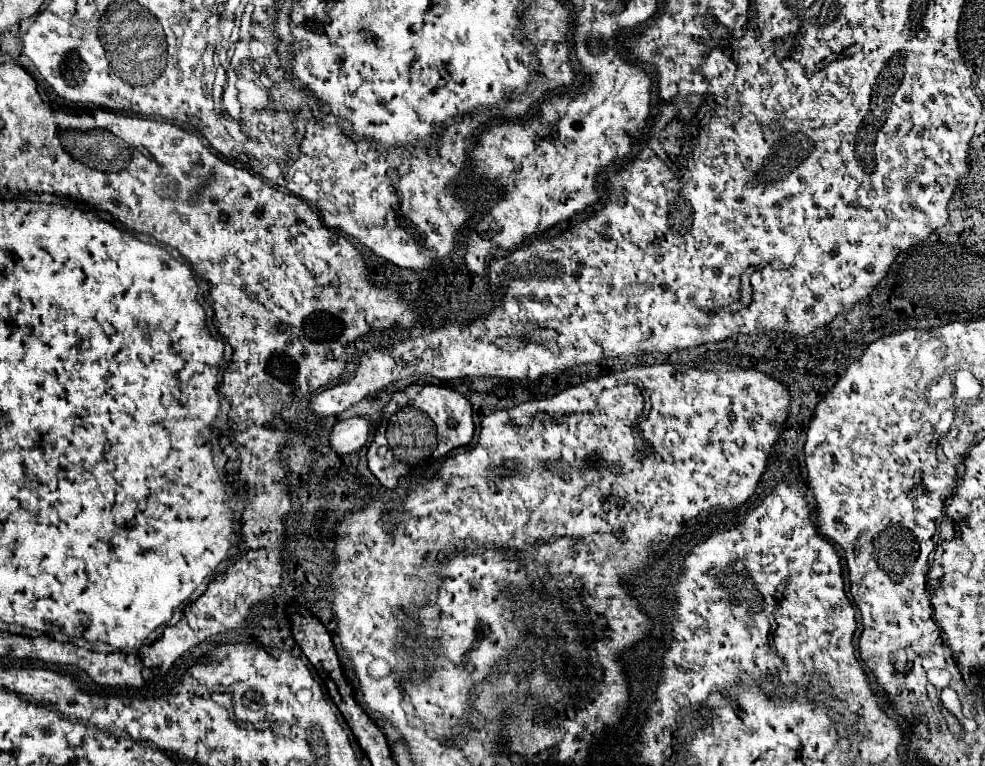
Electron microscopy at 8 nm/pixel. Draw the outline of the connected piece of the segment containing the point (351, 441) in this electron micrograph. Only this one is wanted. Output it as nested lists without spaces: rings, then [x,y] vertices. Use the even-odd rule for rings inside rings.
[[[366,416],[340,420],[330,432],[330,446],[338,454],[352,454],[366,444],[372,430],[374,430],[374,424]]]

